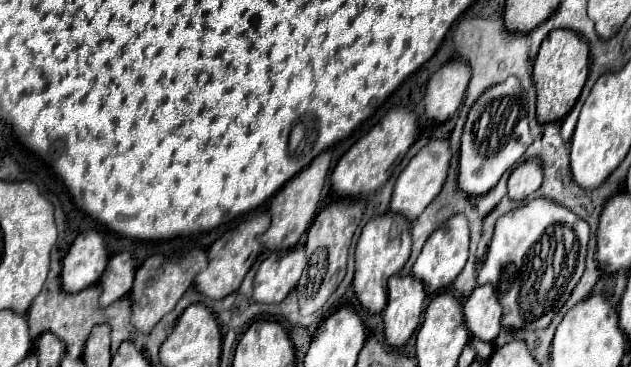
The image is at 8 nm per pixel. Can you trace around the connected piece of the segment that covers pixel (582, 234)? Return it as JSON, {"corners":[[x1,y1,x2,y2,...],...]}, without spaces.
{"corners":[[533,199,523,207,517,207,503,215,495,225,495,235,489,245,487,257,479,269,479,285,493,285,497,291,497,299,503,307,503,327,507,329,527,329,539,331,545,329,553,315,565,305,571,291,579,283,585,269,585,253,589,241,589,225,577,217,571,209,549,201,549,199]]}

